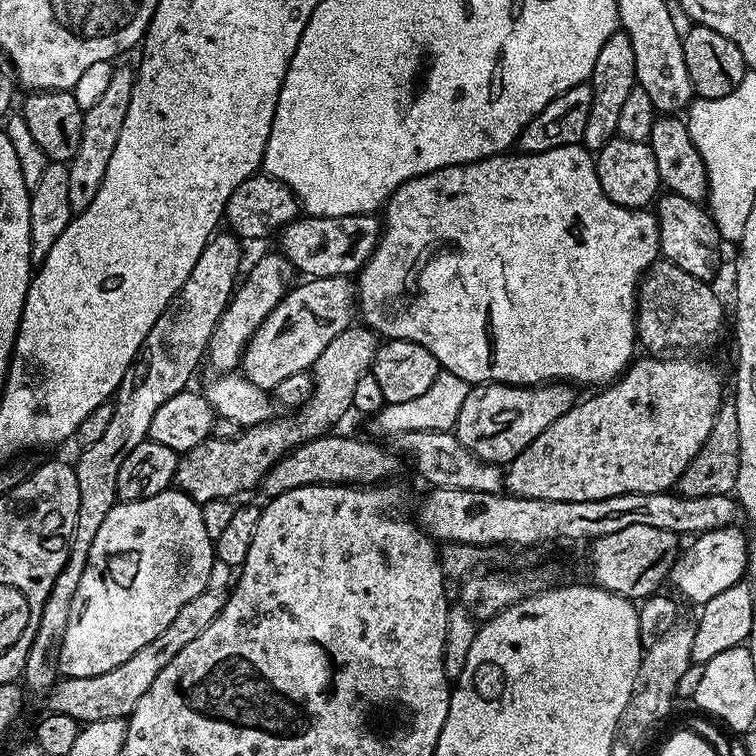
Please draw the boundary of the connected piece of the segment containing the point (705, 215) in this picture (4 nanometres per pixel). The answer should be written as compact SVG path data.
M668 192L655 201L654 215L660 227L660 256L678 266L678 270L694 274L694 278L711 281L711 276L720 264L720 244L722 245L722 237L716 229L716 223L712 221L711 211L701 201Z

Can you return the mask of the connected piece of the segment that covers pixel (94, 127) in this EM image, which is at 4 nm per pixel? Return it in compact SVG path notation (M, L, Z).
M113 67L110 82L102 93L102 98L98 98L94 106L83 109L82 142L78 142L78 154L74 154L74 158L67 161L70 174L70 206L73 213L85 212L88 209L90 202L94 202L94 194L98 194L106 178L106 166L110 166L114 146L118 146L118 134L122 134L122 122L126 122L126 110L130 110L130 94L135 81L131 67Z

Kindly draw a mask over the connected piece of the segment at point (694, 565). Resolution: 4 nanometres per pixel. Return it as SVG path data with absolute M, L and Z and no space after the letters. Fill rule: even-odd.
M739 527L719 528L709 532L701 532L695 537L692 545L683 549L682 555L670 569L670 584L673 584L688 600L693 600L696 606L702 606L714 598L714 594L722 594L722 590L730 590L730 586L741 583L748 571L748 550L750 541L739 532Z

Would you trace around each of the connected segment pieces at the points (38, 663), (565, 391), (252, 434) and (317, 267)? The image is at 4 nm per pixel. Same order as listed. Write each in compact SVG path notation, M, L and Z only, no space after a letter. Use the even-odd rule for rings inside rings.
M213 235L202 250L202 254L198 254L198 262L194 262L190 278L182 282L182 286L176 291L176 296L168 303L166 310L162 310L158 322L150 326L150 334L146 334L135 360L126 370L120 387L114 393L110 426L106 426L106 431L102 433L102 438L98 438L98 442L87 445L81 451L84 453L74 460L78 482L78 522L74 526L68 557L46 598L38 630L26 654L22 684L29 693L30 691L47 693L58 679L60 643L66 634L70 606L78 590L78 582L82 582L82 570L86 570L88 551L94 542L94 534L98 534L98 526L102 526L106 514L110 514L110 510L118 502L116 499L118 466L126 462L126 454L130 454L134 446L148 439L150 422L154 420L158 406L162 406L162 402L167 402L168 399L174 398L174 394L189 387L188 379L195 374L196 367L205 359L208 343L214 334L214 326L222 318L236 290L238 277L242 272L242 267L240 268L242 244L235 235L220 235Z
M549 382L535 386L525 386L522 384L478 384L469 387L466 394L466 402L458 410L456 427L454 429L456 437L466 446L476 457L484 460L487 464L506 466L546 426L558 422L562 414L571 410L572 405L577 403L577 389L568 382Z
M349 326L338 334L338 338L326 345L326 350L310 369L312 393L293 420L273 418L265 424L243 429L234 438L218 441L213 438L202 441L198 446L179 453L180 461L176 467L175 487L202 505L214 498L236 498L239 492L255 489L278 461L292 448L325 435L328 424L336 424L347 412L353 411L354 385L362 374L370 371L372 359L376 356L378 337L371 328ZM357 327L357 328L356 328Z
M363 212L349 216L310 216L301 214L280 229L278 251L292 263L301 277L318 278L355 277L365 262L374 254L380 241L382 220L379 215Z

